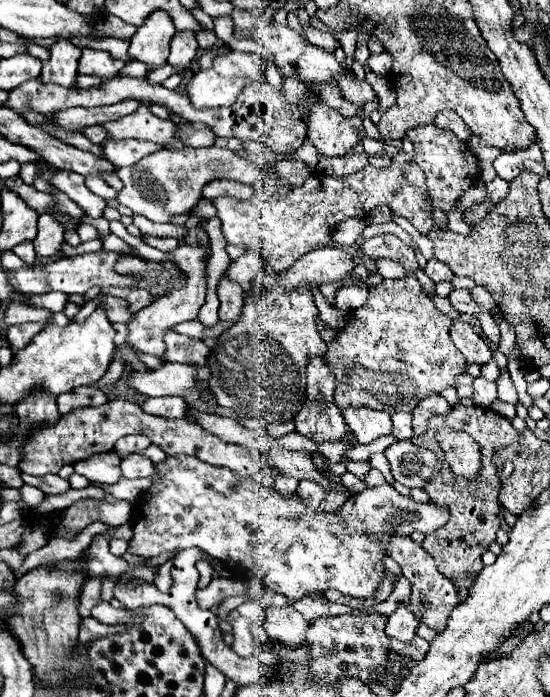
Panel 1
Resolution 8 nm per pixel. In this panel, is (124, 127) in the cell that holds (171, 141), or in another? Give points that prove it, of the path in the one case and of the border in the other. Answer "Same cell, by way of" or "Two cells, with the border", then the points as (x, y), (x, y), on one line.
Same cell, by way of (147, 130)

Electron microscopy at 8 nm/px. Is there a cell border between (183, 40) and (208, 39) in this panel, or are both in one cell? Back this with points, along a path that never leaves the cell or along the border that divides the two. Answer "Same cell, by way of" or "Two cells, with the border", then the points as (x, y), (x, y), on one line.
Two cells, with the border (195, 34), (198, 48), (201, 52)

